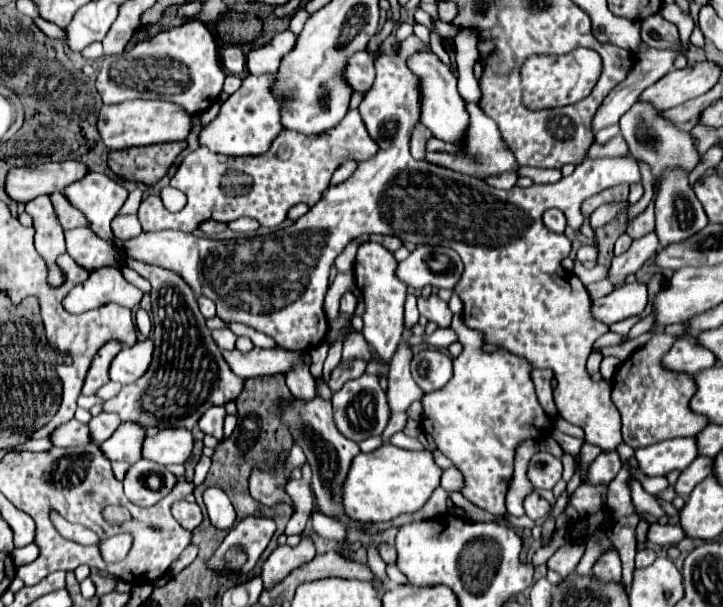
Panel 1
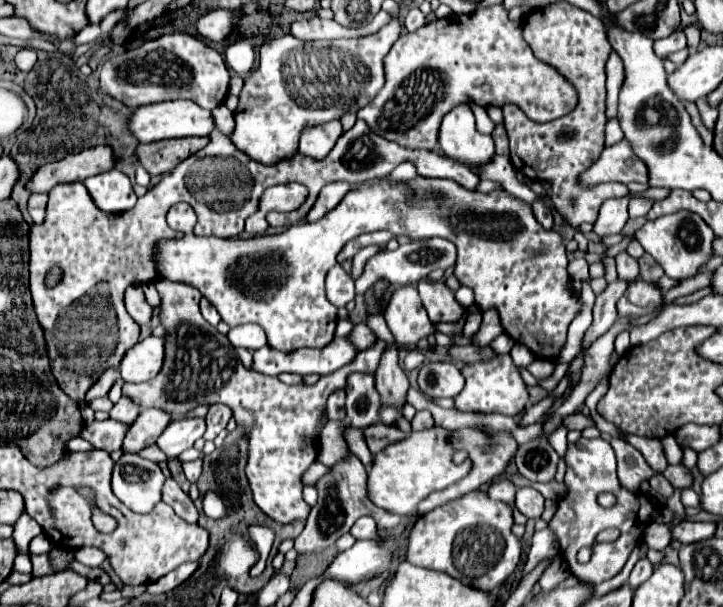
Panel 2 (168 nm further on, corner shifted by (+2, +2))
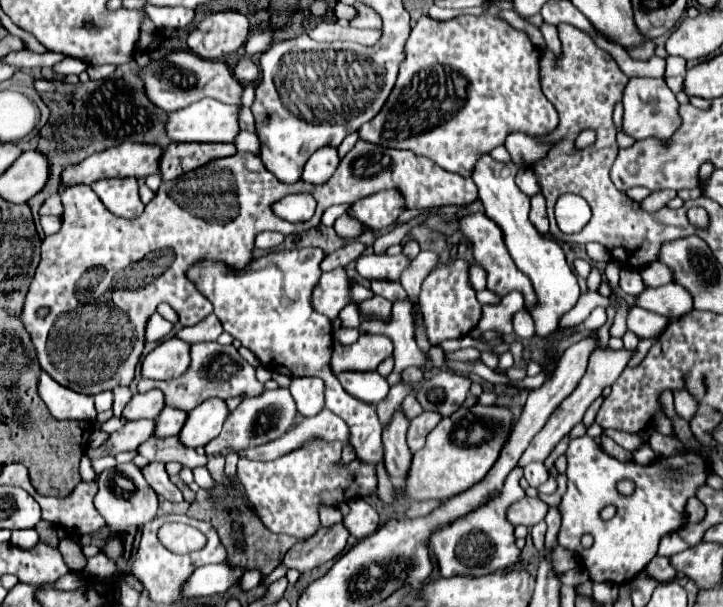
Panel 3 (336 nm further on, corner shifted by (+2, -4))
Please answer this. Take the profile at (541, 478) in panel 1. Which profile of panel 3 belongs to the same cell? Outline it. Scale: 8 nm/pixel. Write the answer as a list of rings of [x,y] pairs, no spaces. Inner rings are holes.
[[[532,462],[524,468],[524,478],[528,480],[528,484],[532,488],[538,488],[540,484],[544,484],[548,480],[548,472],[546,472],[542,462]]]

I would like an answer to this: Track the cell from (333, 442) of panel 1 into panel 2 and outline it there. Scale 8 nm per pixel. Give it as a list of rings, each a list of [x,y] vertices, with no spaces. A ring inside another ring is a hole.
[[[350,452],[350,456],[346,456],[346,460],[342,460],[342,464],[336,464],[334,468],[330,468],[330,472],[324,474],[316,482],[316,490],[318,490],[318,502],[312,508],[310,516],[306,518],[306,526],[304,526],[302,534],[294,540],[294,548],[300,554],[302,552],[324,550],[324,548],[332,546],[362,516],[372,516],[376,520],[376,526],[378,526],[380,532],[390,532],[392,528],[400,526],[400,522],[402,522],[400,516],[390,514],[390,512],[384,512],[382,508],[376,508],[366,498],[366,468],[356,458],[356,454],[352,454],[352,452]]]

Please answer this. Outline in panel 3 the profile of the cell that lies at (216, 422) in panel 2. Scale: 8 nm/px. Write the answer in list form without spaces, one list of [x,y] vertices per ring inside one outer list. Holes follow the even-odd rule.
[[[276,388],[276,390],[264,390],[256,398],[246,398],[226,420],[220,436],[210,440],[206,444],[206,454],[222,452],[224,448],[250,448],[260,446],[266,442],[272,442],[274,438],[280,438],[288,430],[294,428],[298,410],[294,404],[294,398],[288,388]]]

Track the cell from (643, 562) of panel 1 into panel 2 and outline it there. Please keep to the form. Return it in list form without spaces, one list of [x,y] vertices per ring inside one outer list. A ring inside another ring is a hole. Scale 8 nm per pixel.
[[[640,558],[640,560],[636,562],[636,566],[634,566],[634,570],[630,572],[630,580],[628,580],[628,584],[630,584],[632,588],[638,588],[642,582],[646,582],[646,580],[650,578],[652,570],[654,570],[652,562],[650,562],[648,558]]]

